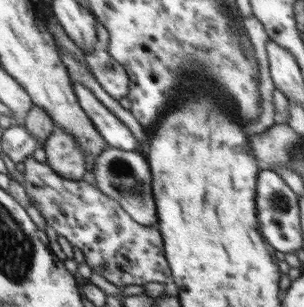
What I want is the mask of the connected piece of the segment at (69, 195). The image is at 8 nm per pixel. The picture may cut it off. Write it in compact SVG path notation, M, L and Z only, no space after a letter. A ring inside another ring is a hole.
M33 156L27 157L24 160L23 165L25 166L24 171L24 179L25 179L25 191L30 199L33 199L32 205L35 206L39 213L46 219L46 223L51 225L53 229L55 229L55 233L57 235L61 235L61 237L65 237L67 241L72 245L72 247L77 247L77 249L81 249L84 253L85 262L92 269L92 271L96 271L99 275L104 276L109 283L113 283L113 285L126 286L126 285L141 285L144 286L146 283L151 283L151 281L157 281L157 283L166 283L169 286L173 286L173 276L171 268L169 267L168 261L166 260L164 254L164 241L162 238L162 234L157 228L157 225L141 225L137 223L122 207L115 201L113 198L105 195L96 185L94 186L89 182L88 179L83 180L75 180L68 179L65 177L61 177L58 173L55 173L49 165L39 163L36 161Z

